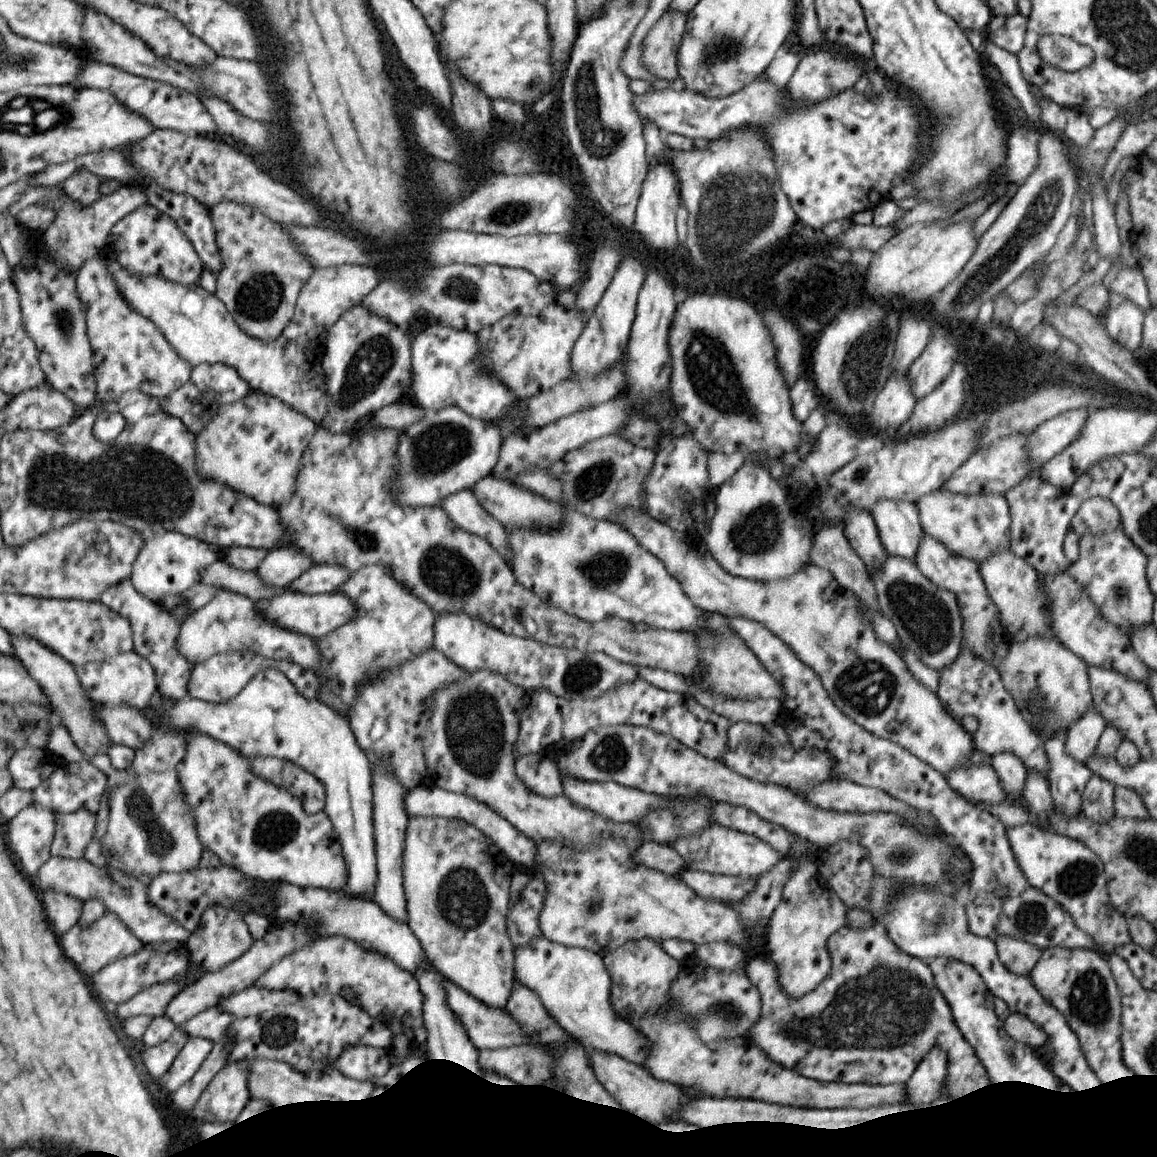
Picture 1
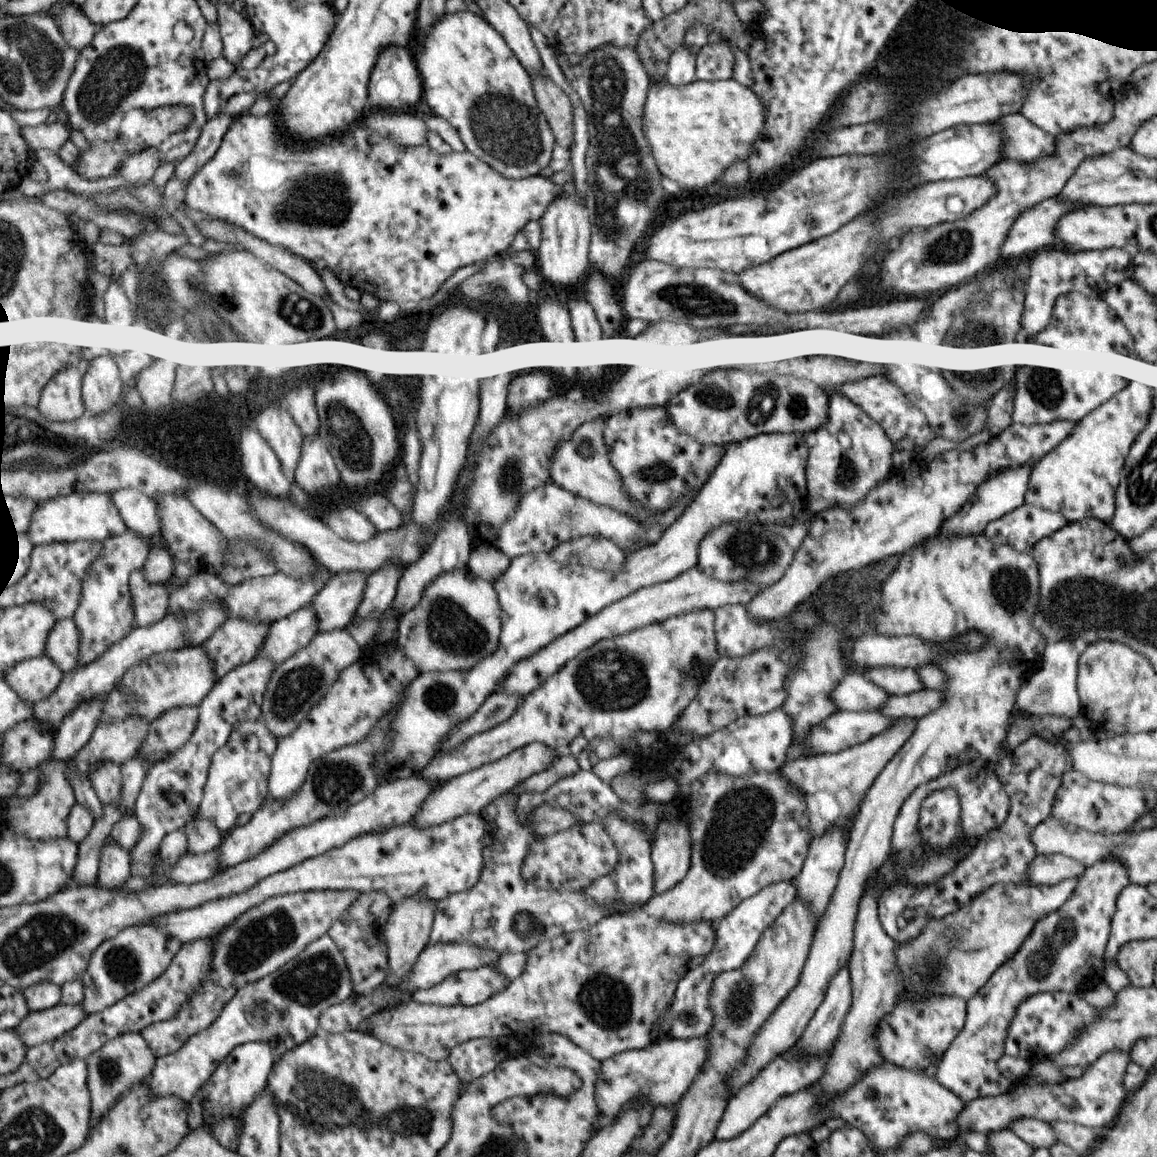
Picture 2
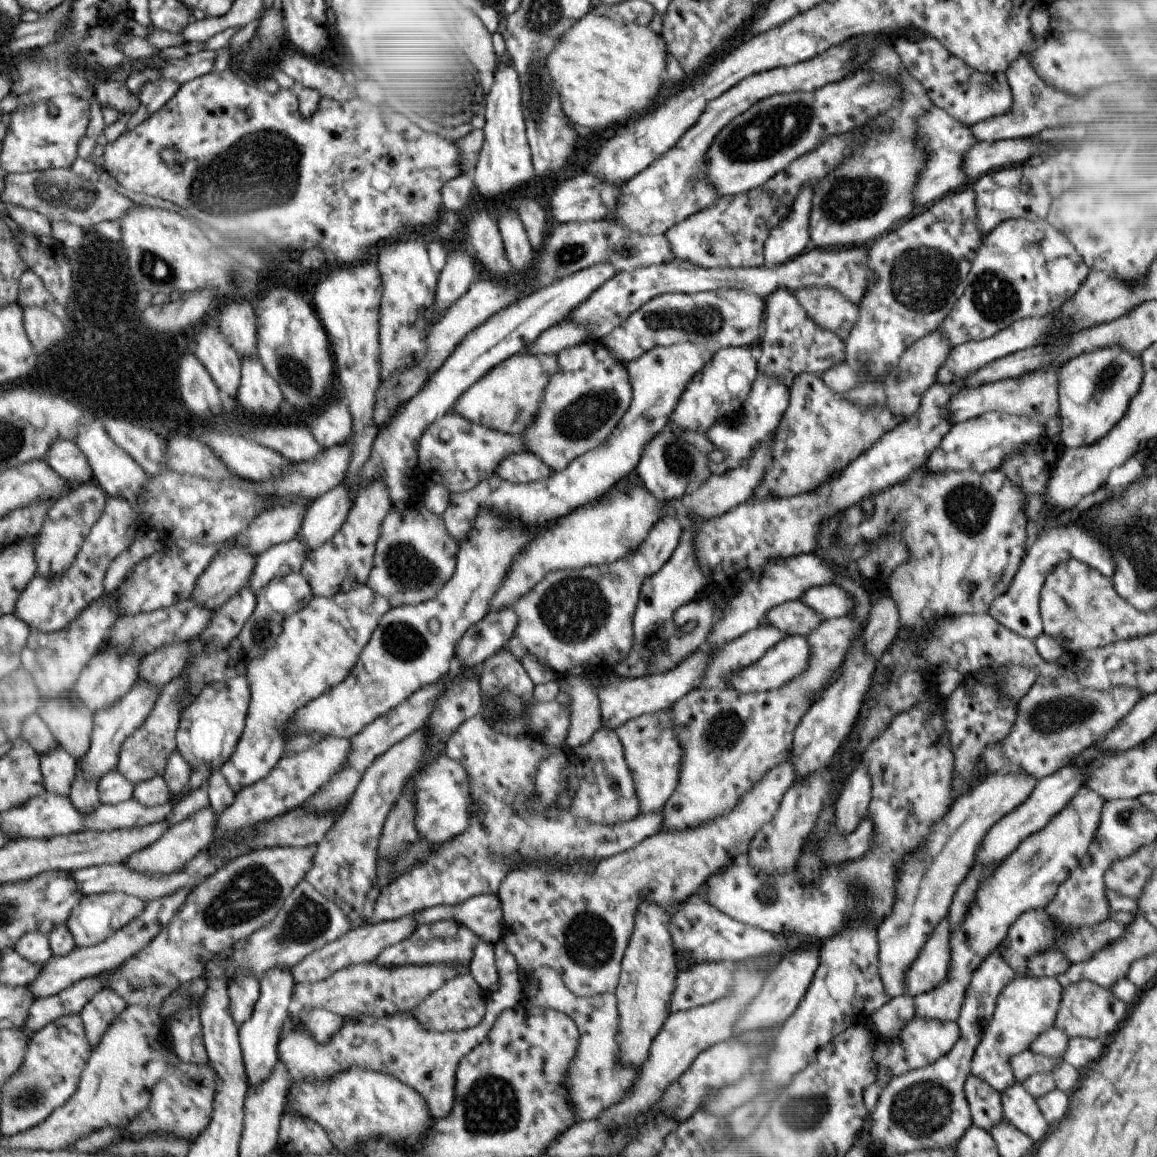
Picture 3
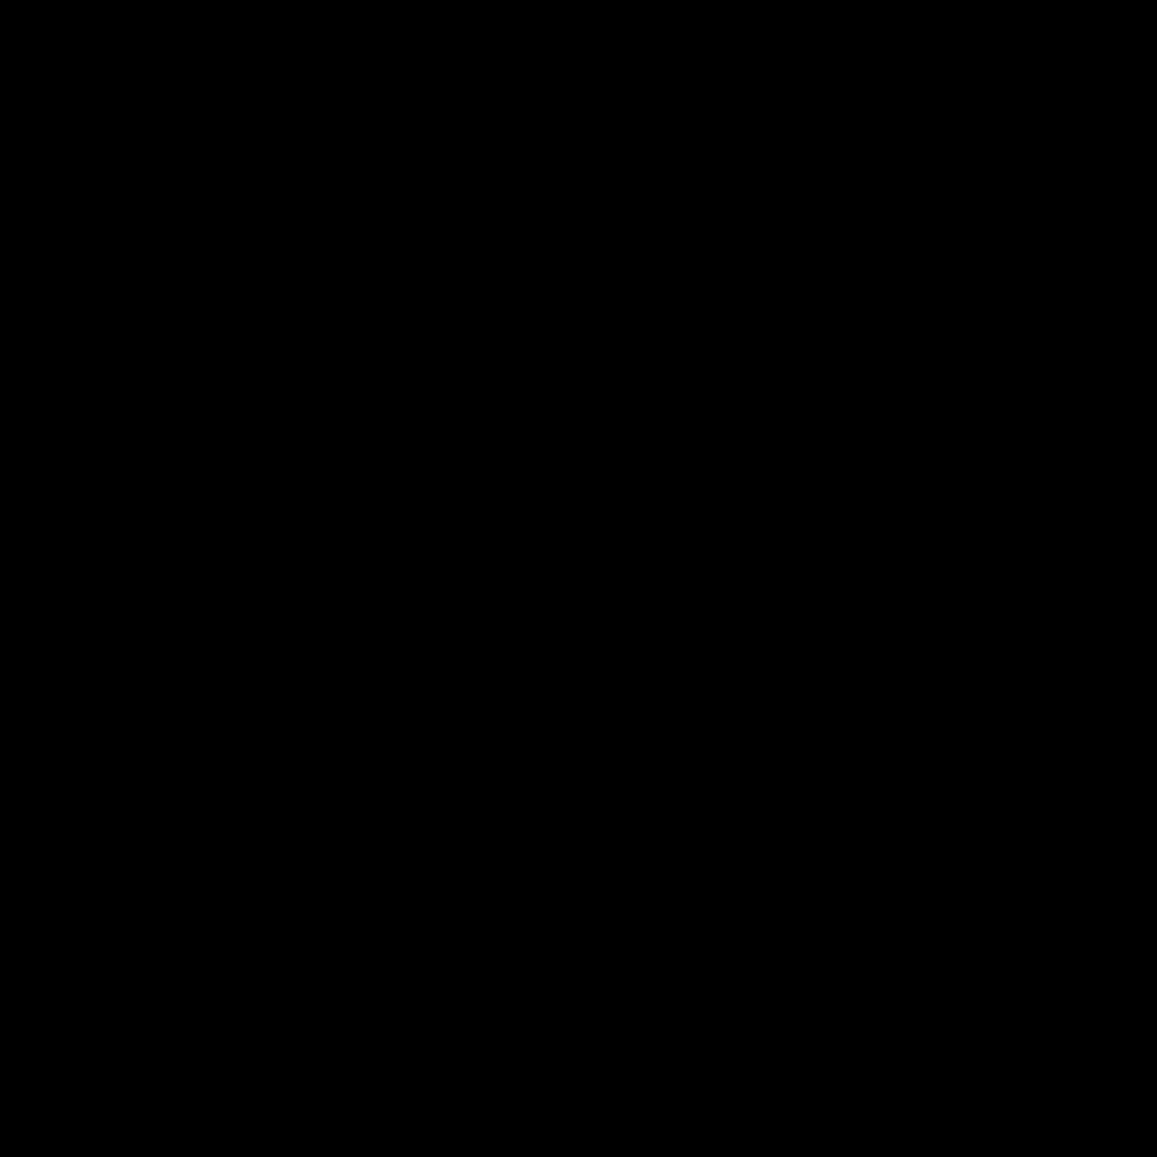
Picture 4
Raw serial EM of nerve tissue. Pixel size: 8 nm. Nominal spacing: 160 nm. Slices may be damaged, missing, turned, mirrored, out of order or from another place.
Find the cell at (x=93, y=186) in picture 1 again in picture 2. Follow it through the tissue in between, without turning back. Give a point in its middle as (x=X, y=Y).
(x=1149, y=273)

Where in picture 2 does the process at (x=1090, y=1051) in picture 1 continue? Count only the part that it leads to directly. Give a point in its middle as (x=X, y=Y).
(x=127, y=1062)

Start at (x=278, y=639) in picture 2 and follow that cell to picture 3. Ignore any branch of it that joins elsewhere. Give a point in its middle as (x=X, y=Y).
(x=288, y=558)

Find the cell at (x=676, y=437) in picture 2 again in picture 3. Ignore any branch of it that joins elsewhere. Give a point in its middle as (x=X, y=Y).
(x=589, y=393)

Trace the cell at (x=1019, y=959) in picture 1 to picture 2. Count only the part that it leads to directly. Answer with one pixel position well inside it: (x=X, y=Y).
(x=267, y=939)

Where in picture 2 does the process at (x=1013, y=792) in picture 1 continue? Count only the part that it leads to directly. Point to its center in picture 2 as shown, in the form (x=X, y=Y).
(x=204, y=837)

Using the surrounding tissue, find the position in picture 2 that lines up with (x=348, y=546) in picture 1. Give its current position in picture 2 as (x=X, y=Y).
(x=866, y=666)

